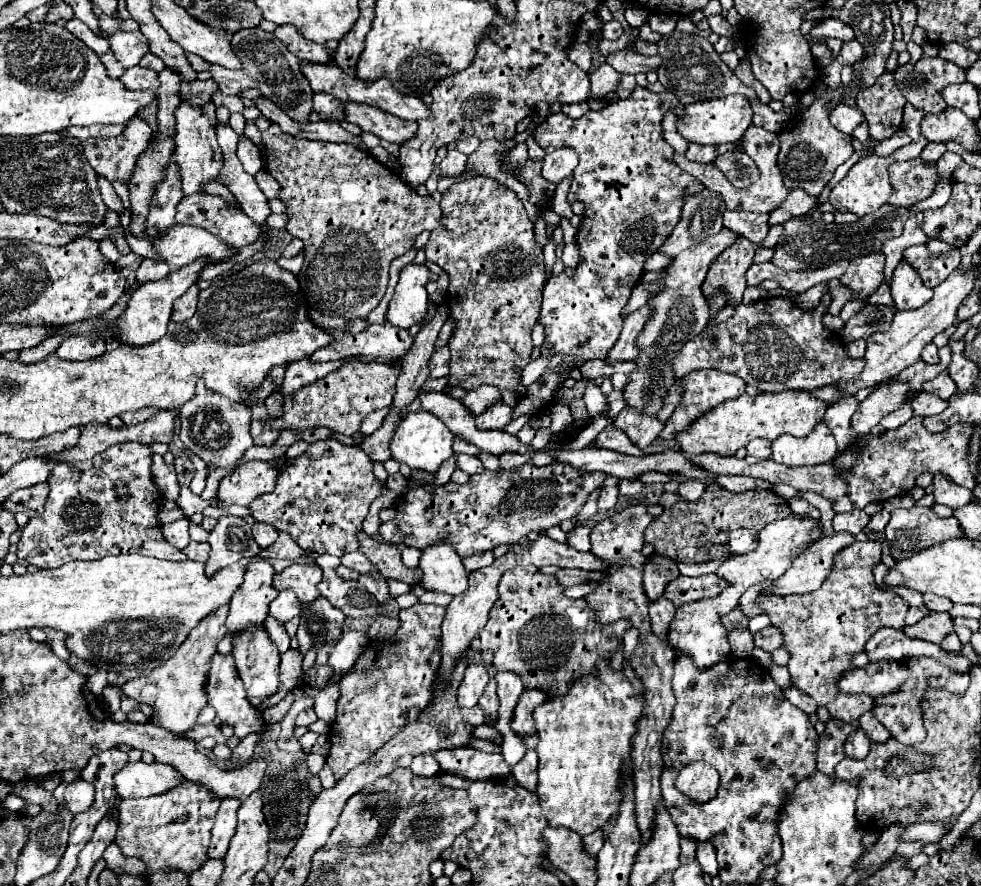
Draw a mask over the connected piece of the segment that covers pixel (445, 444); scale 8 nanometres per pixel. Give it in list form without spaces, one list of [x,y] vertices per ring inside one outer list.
[[[420,409],[416,413],[406,415],[398,423],[398,427],[396,427],[396,431],[390,439],[390,453],[392,453],[394,461],[404,463],[410,469],[420,469],[420,471],[426,471],[426,473],[434,473],[444,459],[454,455],[452,441],[454,441],[454,435],[448,431],[444,421],[438,419],[436,415]]]

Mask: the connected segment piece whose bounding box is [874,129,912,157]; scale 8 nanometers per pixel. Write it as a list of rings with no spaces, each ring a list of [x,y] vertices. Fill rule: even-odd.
[[[900,129],[900,131],[896,131],[896,135],[892,135],[890,139],[886,139],[884,143],[878,143],[878,145],[874,147],[874,153],[888,157],[888,155],[892,155],[894,151],[898,151],[900,147],[908,145],[908,143],[912,143],[912,139],[906,135],[904,129]]]

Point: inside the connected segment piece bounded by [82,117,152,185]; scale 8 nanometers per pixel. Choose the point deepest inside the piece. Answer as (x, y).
(114, 159)

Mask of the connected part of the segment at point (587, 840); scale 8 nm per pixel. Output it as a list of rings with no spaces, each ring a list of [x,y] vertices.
[[[594,831],[592,835],[582,837],[582,841],[584,841],[584,851],[596,857],[600,847],[602,847],[602,843],[604,843],[604,835],[602,835],[602,831]]]

